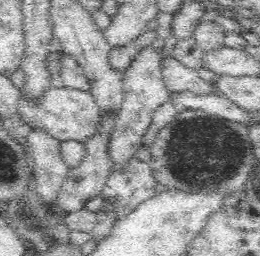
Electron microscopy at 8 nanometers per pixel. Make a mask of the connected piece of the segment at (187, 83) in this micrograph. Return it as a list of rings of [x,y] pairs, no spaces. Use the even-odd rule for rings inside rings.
[[[172,55],[160,58],[162,80],[168,90],[191,90],[198,94],[213,92],[213,82],[203,80],[198,75],[198,67],[182,64]]]

